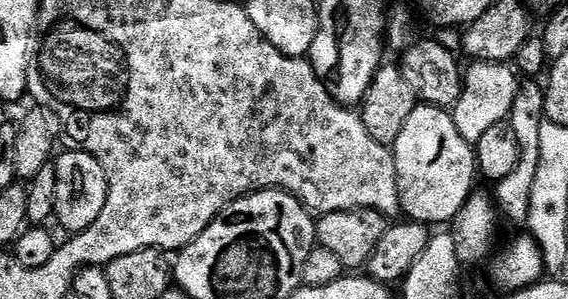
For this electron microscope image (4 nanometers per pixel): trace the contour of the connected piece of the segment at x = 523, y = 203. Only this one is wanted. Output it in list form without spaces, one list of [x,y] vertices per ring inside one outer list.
[[[525,80],[520,83],[513,101],[513,112],[508,117],[511,128],[515,128],[515,137],[519,139],[519,160],[507,180],[496,183],[495,205],[500,217],[509,222],[528,223],[531,187],[535,184],[535,172],[539,166],[539,128],[547,121],[545,117],[545,92],[542,83],[537,80]]]

